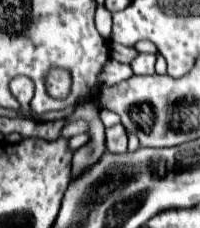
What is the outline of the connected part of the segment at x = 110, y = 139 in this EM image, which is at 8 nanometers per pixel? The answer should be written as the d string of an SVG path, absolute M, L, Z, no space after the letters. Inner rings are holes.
M114 125L110 129L106 129L106 149L110 153L126 153L126 131L122 125Z

